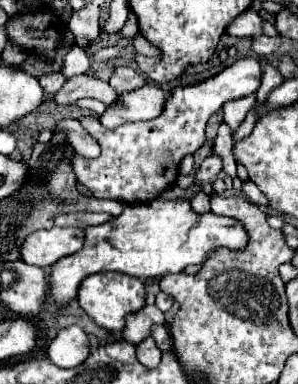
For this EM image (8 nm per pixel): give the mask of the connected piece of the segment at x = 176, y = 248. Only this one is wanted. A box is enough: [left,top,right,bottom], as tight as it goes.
[50,198,248,306]

